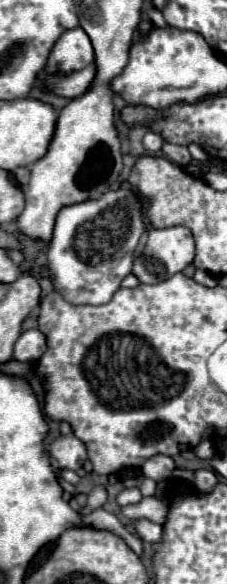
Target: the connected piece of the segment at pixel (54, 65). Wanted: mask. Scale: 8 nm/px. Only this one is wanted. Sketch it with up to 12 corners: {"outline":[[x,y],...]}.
{"outline":[[80,27],[64,33],[48,57],[44,75],[68,75],[94,63]]}

